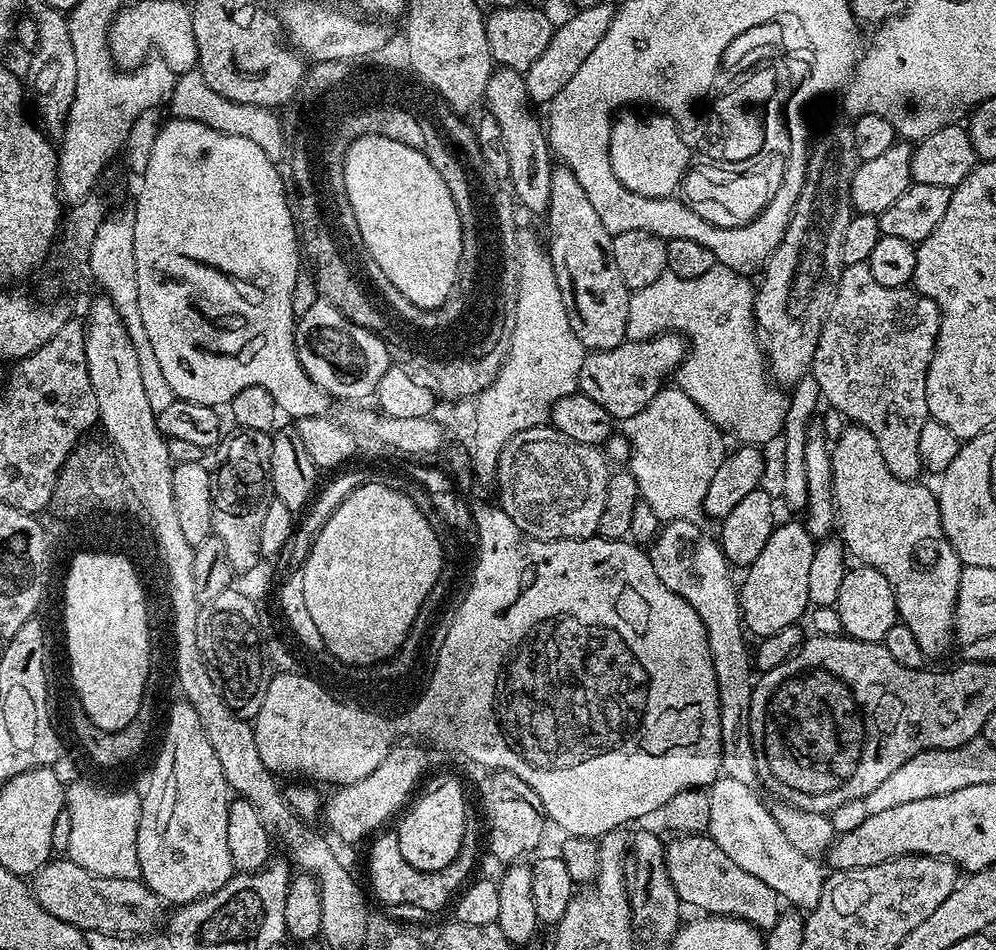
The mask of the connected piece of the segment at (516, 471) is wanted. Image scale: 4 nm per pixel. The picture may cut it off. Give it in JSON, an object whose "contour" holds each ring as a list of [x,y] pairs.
{"contour":[[[551,426],[527,428],[514,433],[500,447],[495,487],[500,487],[498,506],[528,536],[539,540],[586,540],[598,533],[598,518],[606,498],[609,465],[599,447],[574,442]]]}

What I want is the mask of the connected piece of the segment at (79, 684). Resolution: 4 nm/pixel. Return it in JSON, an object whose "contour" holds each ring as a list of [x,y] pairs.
{"contour":[[[73,555],[68,568],[68,577],[64,580],[64,640],[68,643],[68,668],[72,671],[72,688],[75,699],[80,701],[82,709],[89,716],[90,722],[100,727],[106,733],[122,732],[130,726],[135,718],[134,706],[142,702],[140,695],[140,683],[145,681],[142,678],[142,605],[139,604],[139,595],[132,587],[132,568],[125,566],[123,561],[114,558],[78,558]]]}

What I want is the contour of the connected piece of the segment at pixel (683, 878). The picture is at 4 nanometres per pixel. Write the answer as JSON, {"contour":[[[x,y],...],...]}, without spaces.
{"contour":[[[696,833],[688,836],[676,836],[665,845],[664,867],[667,870],[675,893],[683,905],[700,908],[699,911],[709,915],[733,916],[745,920],[748,924],[762,932],[770,931],[782,913],[780,898],[772,887],[767,886],[760,878],[742,870],[735,865],[722,848],[707,834]]]}

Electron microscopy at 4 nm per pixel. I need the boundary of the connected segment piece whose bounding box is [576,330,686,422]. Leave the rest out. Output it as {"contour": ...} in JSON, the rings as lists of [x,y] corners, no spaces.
{"contour":[[[670,330],[657,334],[650,340],[625,339],[623,344],[608,352],[589,351],[582,362],[582,368],[578,370],[578,391],[586,398],[594,398],[594,402],[598,402],[602,410],[612,415],[613,421],[623,422],[626,418],[634,418],[634,414],[638,414],[638,410],[642,410],[642,406],[646,406],[646,402],[650,402],[650,398],[654,398],[654,394],[658,394],[660,389],[665,387],[667,380],[664,379],[667,376],[669,379],[675,373],[685,355],[684,337]]]}

